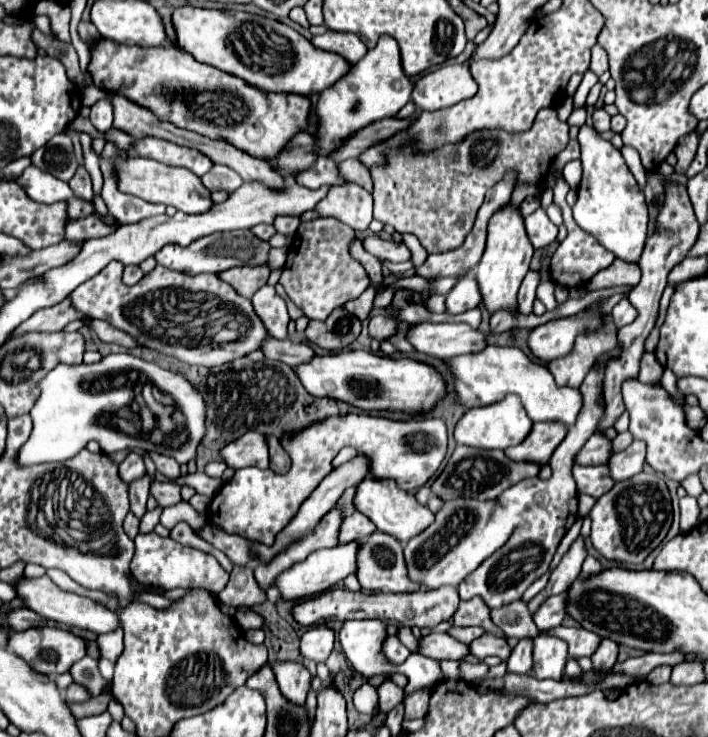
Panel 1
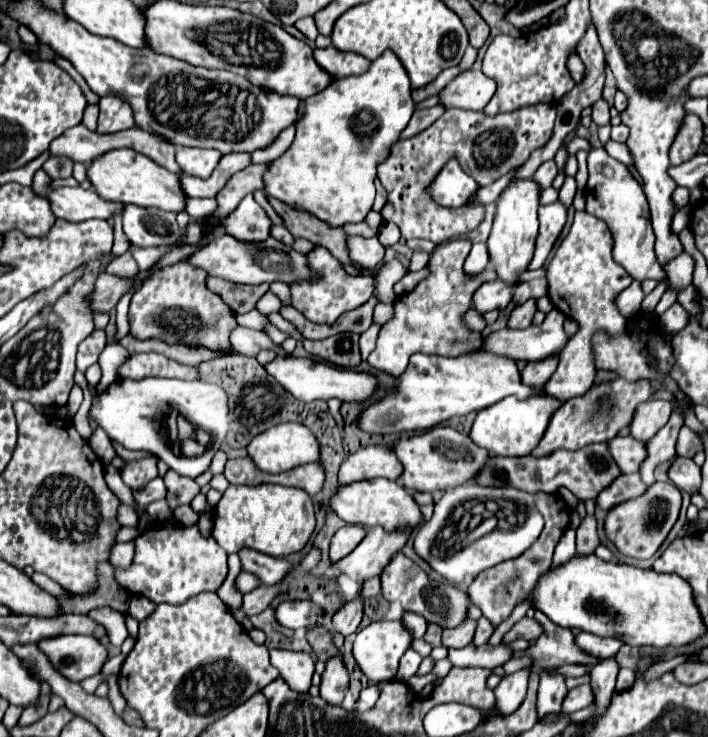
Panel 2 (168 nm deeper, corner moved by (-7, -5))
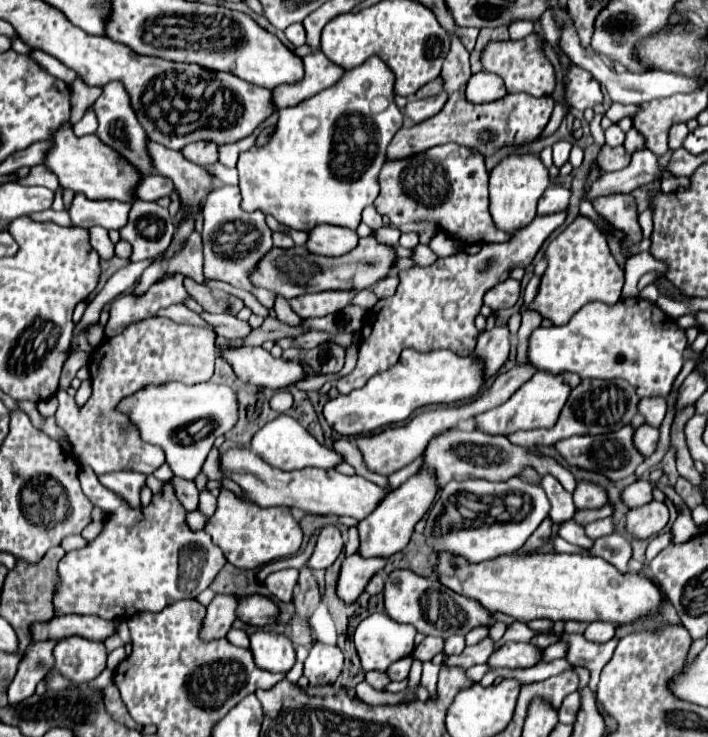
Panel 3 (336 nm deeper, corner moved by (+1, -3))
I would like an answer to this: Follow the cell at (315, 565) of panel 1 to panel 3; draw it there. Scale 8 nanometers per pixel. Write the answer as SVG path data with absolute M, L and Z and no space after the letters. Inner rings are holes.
M428 468L428 470L420 470L418 474L408 478L400 488L386 494L386 498L378 504L378 508L358 524L360 542L362 542L358 552L364 558L372 558L372 556L390 558L392 554L400 552L408 544L414 532L414 526L424 518L424 514L434 504L438 490L440 486L438 486L438 480L434 478L434 470Z

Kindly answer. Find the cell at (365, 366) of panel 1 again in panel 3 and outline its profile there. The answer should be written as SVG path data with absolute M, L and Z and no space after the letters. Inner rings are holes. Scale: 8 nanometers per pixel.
M258 346L224 348L220 356L232 366L234 374L254 386L284 390L286 386L304 378L304 370L298 362L274 358L270 352Z

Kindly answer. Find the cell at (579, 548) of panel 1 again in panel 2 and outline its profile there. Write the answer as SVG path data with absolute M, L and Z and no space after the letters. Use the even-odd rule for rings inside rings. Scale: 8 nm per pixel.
M586 516L584 522L576 530L576 554L588 556L594 554L594 550L600 546L598 534L596 534L596 518Z

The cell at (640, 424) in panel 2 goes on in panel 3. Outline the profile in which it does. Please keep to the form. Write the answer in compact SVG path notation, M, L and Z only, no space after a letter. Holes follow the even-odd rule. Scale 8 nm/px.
M642 398L638 408L640 408L640 414L646 416L646 422L652 426L660 426L666 416L666 400L664 398Z

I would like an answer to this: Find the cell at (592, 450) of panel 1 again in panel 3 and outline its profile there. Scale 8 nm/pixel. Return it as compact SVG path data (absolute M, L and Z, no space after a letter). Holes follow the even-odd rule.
M644 424L636 430L634 434L634 444L636 448L644 454L644 456L652 456L658 448L658 440L660 440L660 430L650 426L650 424Z

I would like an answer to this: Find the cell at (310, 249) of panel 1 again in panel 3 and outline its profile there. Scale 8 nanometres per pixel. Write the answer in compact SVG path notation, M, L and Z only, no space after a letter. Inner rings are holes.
M354 290L350 292L320 292L320 294L304 294L298 298L290 300L290 308L300 316L300 318L316 318L316 316L326 316L332 312L342 310L352 298Z

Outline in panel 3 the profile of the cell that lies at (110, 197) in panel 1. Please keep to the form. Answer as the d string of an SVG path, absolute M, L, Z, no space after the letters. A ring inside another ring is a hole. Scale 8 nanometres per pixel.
M136 202L130 210L128 224L120 230L120 236L132 244L132 262L154 258L162 254L174 236L172 216L168 208L156 202Z

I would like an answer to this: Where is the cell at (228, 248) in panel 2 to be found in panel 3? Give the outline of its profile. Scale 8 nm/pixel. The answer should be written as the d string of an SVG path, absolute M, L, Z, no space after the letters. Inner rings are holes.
M366 236L358 240L358 246L350 254L342 254L336 258L330 256L318 256L308 252L304 246L294 246L288 250L272 248L266 258L256 266L252 278L252 284L258 288L272 290L286 300L302 296L302 294L314 294L322 290L368 290L376 282L390 276L394 264L396 264L396 248L388 244L380 244L374 236Z

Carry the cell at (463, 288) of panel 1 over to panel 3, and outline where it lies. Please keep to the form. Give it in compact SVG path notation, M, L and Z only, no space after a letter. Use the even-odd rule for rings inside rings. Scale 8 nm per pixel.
M504 280L498 286L494 286L492 290L486 292L484 296L484 304L490 306L492 310L500 310L500 308L512 308L520 298L520 282L518 280Z

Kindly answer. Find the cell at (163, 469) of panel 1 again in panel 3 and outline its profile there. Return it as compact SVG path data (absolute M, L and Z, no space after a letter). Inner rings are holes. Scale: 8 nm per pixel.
M172 478L172 484L176 488L176 496L182 502L182 506L188 512L198 510L198 496L200 496L200 492L198 492L196 484L190 482L190 480L182 480L182 478Z

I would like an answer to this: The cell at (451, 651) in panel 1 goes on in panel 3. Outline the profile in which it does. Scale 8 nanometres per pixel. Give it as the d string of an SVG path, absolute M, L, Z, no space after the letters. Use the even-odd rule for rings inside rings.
M506 642L488 660L492 668L532 668L538 662L542 662L542 650L522 642Z

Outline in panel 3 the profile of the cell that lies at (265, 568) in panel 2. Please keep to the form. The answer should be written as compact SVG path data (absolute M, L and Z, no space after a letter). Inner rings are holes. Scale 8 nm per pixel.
M288 568L288 570L280 570L274 572L266 578L266 588L272 592L274 598L278 598L280 602L292 602L292 590L298 582L298 570Z

